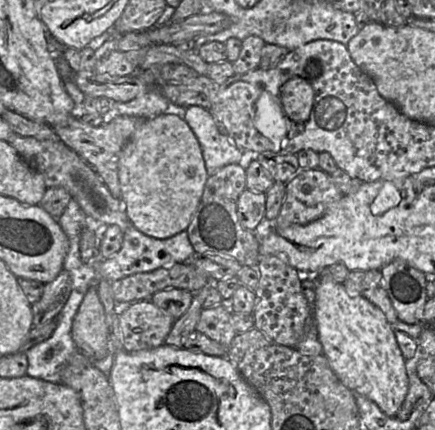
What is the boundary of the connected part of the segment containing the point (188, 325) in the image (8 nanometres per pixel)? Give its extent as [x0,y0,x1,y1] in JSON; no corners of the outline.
[164,288,205,348]

